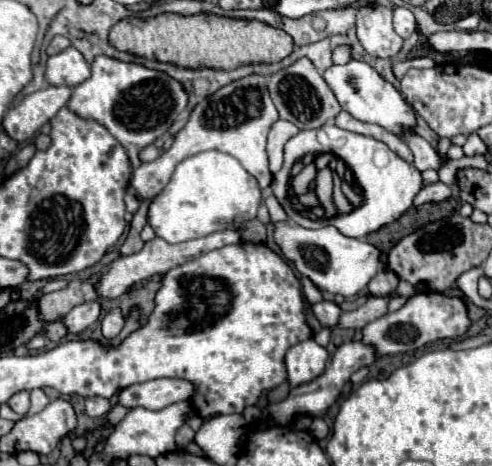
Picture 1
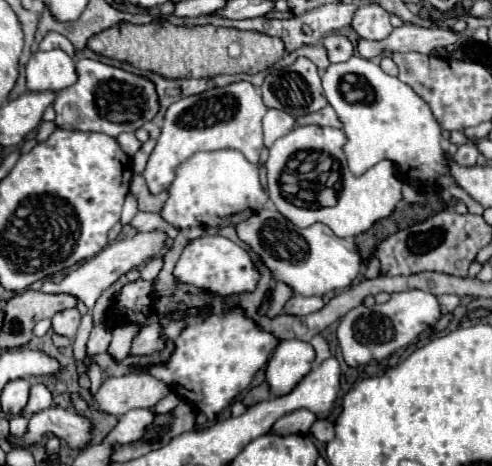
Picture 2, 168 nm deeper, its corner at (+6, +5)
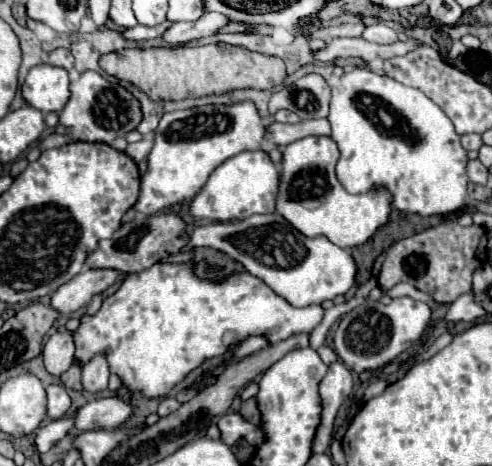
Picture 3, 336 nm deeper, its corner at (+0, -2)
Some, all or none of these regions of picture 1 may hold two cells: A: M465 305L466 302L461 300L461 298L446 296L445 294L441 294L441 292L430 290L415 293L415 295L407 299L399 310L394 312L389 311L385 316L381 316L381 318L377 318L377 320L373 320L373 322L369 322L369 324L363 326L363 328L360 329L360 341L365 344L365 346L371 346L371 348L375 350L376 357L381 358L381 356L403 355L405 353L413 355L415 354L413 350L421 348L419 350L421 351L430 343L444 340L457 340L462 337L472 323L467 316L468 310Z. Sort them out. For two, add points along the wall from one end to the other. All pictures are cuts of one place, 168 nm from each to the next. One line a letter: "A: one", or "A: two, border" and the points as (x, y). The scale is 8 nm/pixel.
A: one

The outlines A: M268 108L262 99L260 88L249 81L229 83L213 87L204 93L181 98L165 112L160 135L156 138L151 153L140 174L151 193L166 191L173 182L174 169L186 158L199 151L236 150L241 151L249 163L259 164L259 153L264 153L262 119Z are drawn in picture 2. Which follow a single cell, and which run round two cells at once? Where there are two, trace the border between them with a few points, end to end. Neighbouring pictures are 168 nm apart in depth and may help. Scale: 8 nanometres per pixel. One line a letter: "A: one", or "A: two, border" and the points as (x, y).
A: one

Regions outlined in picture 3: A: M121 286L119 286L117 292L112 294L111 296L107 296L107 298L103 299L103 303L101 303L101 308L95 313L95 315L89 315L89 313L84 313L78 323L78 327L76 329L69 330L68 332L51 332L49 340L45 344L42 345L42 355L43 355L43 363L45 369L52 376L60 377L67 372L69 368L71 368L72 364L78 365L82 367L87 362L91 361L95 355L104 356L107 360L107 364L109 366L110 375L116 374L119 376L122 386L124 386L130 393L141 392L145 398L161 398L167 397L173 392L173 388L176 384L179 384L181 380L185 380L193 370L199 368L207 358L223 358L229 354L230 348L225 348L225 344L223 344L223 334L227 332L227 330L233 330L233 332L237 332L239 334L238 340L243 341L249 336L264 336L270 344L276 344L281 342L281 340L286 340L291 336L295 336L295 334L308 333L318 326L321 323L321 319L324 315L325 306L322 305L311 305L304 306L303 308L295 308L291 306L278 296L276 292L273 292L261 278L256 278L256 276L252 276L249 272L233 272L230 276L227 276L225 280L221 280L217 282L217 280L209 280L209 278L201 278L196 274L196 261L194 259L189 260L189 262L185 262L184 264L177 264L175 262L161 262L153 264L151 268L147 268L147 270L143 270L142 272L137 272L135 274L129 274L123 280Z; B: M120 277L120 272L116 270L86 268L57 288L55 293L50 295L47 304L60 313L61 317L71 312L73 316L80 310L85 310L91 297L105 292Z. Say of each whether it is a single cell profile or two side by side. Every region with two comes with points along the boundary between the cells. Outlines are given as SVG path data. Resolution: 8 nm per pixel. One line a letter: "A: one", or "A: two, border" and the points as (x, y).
A: two, border (70, 330), (74, 345), (73, 362)
B: one

